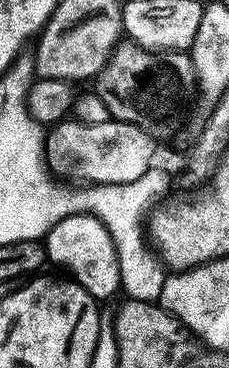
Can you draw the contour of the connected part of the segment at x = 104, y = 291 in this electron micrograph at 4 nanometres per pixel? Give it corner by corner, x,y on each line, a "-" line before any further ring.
89,213
70,215
51,228
44,238
47,260
66,267
71,278
82,285
92,298
103,301
121,288
115,245
99,219

